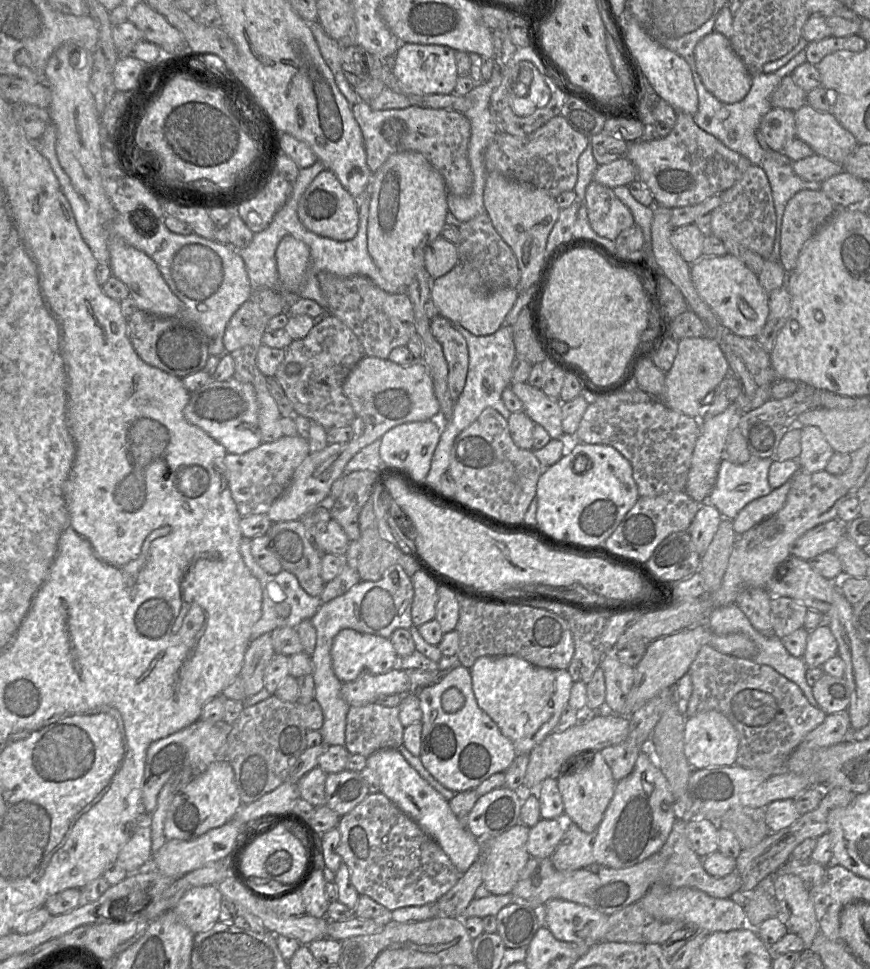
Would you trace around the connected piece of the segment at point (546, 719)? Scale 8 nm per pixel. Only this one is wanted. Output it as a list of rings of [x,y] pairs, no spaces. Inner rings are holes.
[[[515,655],[481,656],[470,674],[478,706],[512,741],[517,752],[525,754],[555,729],[574,683],[567,669],[537,667]]]

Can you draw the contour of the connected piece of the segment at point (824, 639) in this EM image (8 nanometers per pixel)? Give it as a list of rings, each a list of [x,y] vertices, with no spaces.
[[[818,626],[810,631],[806,650],[802,657],[807,667],[822,667],[838,654],[838,643],[829,626]]]

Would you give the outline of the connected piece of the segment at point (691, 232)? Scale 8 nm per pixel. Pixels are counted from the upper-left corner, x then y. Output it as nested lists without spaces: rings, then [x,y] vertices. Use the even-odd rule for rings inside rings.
[[[692,223],[675,228],[670,236],[670,241],[683,260],[692,264],[703,257],[705,236],[705,229],[701,229]]]

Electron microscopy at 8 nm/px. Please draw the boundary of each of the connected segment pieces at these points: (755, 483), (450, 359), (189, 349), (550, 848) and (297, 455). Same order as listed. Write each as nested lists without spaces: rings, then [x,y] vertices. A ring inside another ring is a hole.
[[[752,455],[747,463],[741,465],[723,458],[719,466],[716,483],[707,498],[707,502],[717,508],[722,519],[735,519],[740,510],[748,503],[772,492],[773,488],[768,482],[768,472],[772,463],[772,458],[757,458]]]
[[[441,315],[431,320],[430,328],[442,347],[448,365],[448,387],[455,402],[464,389],[468,373],[469,354],[466,340],[453,324]]]
[[[141,309],[128,320],[128,336],[138,356],[147,364],[183,379],[202,370],[208,360],[208,342],[202,329],[190,319],[153,314]]]
[[[541,818],[529,828],[527,850],[530,857],[550,857],[565,835],[565,821],[559,818]]]
[[[283,435],[274,442],[262,442],[244,454],[227,453],[224,463],[228,484],[241,517],[267,514],[273,502],[287,489],[295,470],[309,453],[308,440],[299,435]]]

